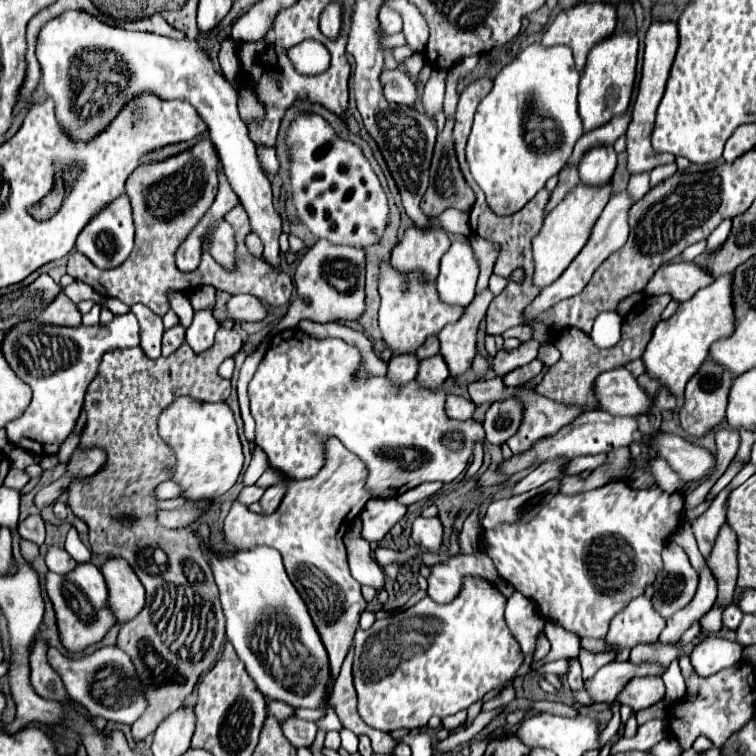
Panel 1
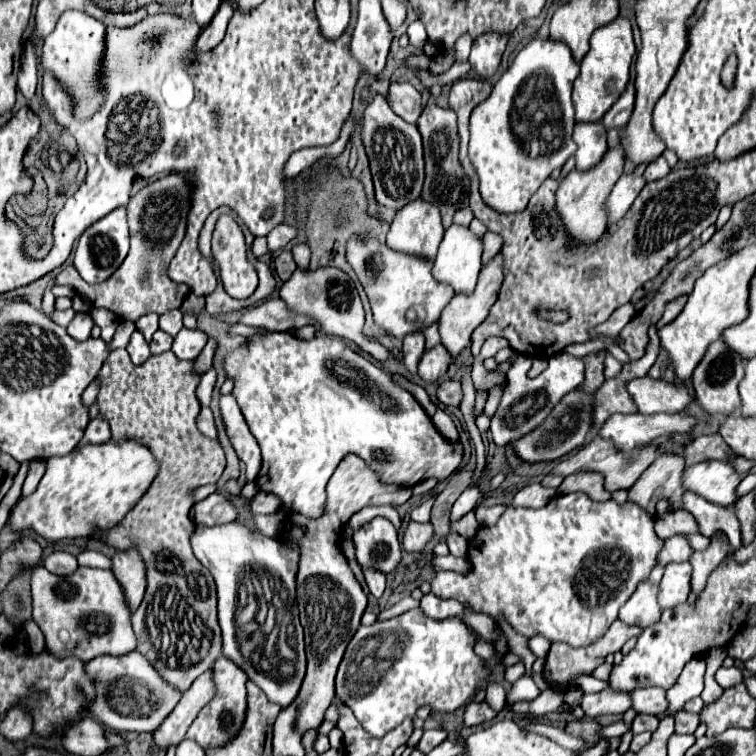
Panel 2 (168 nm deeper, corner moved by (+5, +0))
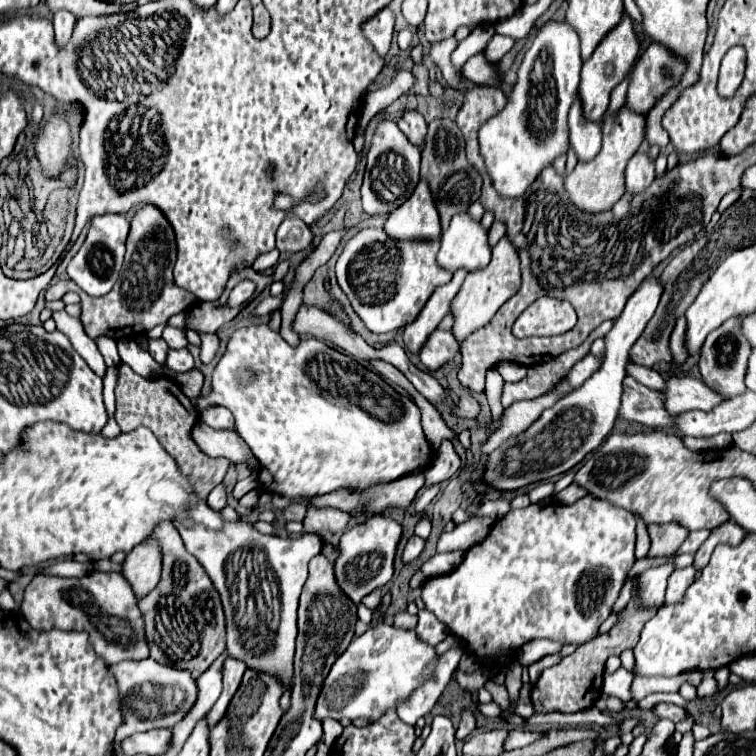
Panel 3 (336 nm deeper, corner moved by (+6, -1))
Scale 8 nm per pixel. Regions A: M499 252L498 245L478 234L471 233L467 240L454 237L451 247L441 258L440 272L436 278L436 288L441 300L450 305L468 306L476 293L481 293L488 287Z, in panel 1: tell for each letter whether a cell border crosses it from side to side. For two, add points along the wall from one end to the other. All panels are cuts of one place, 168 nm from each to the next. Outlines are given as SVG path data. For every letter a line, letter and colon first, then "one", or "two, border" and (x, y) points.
A: two, border (467, 239), (479, 266), (479, 273), (475, 284), (476, 292)

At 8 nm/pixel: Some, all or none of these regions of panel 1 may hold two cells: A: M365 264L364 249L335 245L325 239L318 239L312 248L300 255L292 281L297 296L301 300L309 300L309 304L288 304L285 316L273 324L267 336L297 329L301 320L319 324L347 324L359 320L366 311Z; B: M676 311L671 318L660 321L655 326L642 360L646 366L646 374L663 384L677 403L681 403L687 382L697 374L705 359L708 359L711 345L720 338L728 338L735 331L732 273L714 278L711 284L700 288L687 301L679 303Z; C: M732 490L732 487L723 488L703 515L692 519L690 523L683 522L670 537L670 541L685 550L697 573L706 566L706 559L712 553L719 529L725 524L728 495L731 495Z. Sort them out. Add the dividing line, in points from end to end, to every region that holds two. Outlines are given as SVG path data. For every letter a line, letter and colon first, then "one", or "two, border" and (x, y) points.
A: one
B: one
C: two, border (690, 523), (689, 526), (694, 536), (695, 544), (705, 559)

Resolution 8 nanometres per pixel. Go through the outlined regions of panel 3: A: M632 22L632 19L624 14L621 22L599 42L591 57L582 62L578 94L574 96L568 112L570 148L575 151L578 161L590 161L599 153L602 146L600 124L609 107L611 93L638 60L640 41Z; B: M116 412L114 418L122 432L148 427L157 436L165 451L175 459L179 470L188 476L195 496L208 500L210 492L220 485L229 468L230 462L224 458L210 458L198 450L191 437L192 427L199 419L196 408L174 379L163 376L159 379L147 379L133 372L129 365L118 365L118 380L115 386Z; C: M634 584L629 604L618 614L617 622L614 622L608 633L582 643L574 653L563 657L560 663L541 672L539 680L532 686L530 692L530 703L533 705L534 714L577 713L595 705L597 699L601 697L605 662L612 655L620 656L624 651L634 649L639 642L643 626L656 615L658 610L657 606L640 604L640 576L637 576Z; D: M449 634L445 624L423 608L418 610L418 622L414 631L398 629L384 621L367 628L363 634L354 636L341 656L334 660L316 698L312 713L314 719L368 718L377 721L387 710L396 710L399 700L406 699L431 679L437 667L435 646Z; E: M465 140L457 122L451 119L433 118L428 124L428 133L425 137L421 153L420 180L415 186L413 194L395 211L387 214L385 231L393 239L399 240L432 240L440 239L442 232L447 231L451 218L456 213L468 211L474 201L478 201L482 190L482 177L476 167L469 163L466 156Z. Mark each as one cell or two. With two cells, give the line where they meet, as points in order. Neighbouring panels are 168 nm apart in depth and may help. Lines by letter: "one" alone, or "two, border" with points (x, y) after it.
A: two, border (578, 93), (583, 115), (587, 119), (596, 121), (599, 124)
B: one
C: one
D: two, border (414, 630), (414, 633), (422, 641), (434, 648)
E: two, border (420, 178), (422, 177), (428, 185), (442, 231)

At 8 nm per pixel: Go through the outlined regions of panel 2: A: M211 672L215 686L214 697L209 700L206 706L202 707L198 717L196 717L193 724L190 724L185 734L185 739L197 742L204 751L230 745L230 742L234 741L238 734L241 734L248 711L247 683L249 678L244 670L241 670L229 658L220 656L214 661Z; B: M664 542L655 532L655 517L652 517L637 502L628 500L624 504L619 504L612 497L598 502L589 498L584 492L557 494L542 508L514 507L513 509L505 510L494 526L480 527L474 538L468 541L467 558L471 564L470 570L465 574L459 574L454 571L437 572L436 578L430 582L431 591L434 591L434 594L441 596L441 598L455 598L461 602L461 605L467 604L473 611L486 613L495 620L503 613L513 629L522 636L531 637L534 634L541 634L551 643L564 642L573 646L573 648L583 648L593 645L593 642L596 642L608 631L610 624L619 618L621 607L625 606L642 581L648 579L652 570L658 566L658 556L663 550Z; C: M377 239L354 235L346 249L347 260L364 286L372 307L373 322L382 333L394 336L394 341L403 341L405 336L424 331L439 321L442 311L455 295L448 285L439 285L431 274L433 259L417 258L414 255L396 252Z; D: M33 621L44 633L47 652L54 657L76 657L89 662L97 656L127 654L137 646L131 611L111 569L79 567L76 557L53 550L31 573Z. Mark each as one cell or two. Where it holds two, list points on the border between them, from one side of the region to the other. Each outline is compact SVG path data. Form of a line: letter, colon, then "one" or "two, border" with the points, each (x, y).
A: one
B: one
C: one
D: two, border (39, 564), (52, 573), (63, 575), (71, 573), (79, 567)

